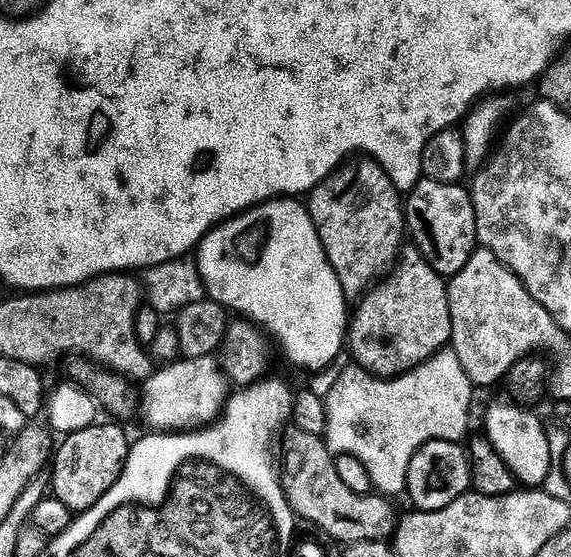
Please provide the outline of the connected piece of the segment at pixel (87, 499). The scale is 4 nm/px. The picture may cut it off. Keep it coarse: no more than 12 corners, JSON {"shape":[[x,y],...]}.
{"shape":[[99,421],[65,436],[48,475],[81,513],[122,476],[132,439]]}

